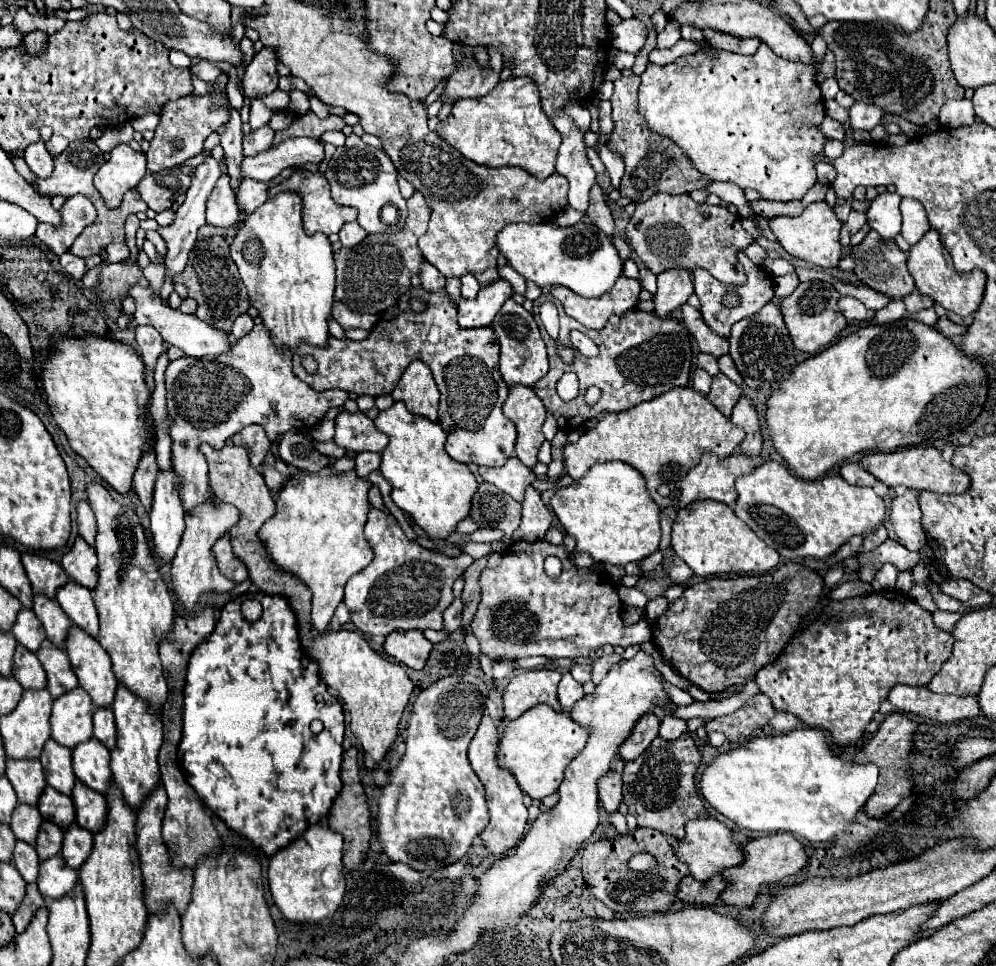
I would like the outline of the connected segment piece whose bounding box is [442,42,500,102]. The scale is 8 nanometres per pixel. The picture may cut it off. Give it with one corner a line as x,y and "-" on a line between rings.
454,42
452,54
458,58
458,68
446,84
442,100
460,100
460,98
480,98
486,96
498,82
500,76
492,68
482,68
476,58
466,58
460,50
460,44

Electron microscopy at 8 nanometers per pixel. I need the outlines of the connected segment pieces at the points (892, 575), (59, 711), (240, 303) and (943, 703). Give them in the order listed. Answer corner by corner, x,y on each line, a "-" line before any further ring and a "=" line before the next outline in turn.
882,564
882,568
876,572
876,576
874,576
874,580
872,580
872,588
874,588
876,592
894,588
896,578
898,578
898,568
896,568
894,564
=
74,688
64,696
58,696
52,704
52,740
66,748
74,748
80,742
92,738
92,700
84,688
=
210,236
210,238
198,240
190,252
186,270
178,276
178,282
186,284
190,290
190,298
194,298
198,302
196,316
224,332
230,332
232,322
240,314
248,312
250,300
246,294
244,282
240,280
238,268
234,264
234,260
230,258
230,244
226,242
224,236
=
896,684
890,694
888,694
888,702
902,714
916,714
922,718
930,718
934,722
958,722
958,720
966,720
966,718
976,718
980,714
980,706
976,696
950,696
950,694
934,694
930,692
926,686
914,688
914,686
904,686
904,684

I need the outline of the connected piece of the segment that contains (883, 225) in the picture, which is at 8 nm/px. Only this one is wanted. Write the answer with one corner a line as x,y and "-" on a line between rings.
884,192
878,194
868,208
868,224
876,230
884,240
894,238
900,232
902,216
900,216
900,194

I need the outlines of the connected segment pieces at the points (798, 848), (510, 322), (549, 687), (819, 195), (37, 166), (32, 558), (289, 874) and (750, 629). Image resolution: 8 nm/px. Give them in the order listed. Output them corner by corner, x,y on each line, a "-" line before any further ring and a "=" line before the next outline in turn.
770,834
770,836
760,836
750,840
748,844
742,846
746,860
738,866
726,868
722,876
726,878
726,888
722,892
722,902
728,906
750,906
760,888
776,884
784,876
792,876
800,872
808,864
808,856
804,852
804,846
792,836
792,834
=
512,298
502,306
502,310
494,316
494,322
490,324
500,340
500,374
508,386
524,384
534,386
546,372
548,372
548,356
546,346
540,336
538,324
534,316
524,310
520,304
516,304
=
548,668
524,670
516,674
502,694
506,718
516,720
536,704
548,704
556,712
562,712
562,706
556,696
560,678
562,674
558,670
548,670
=
817,181
816,184
804,195
804,199
802,200
804,207
807,207
813,202
824,200
827,190
827,186
824,186
824,184
822,184
821,182
819,183
819,181
=
36,142
36,144
28,146
26,152
24,152
24,160
26,160
26,164
30,166
30,170
32,170
38,178
48,178
48,176
52,174
54,160
52,160
52,156
48,154
44,142
=
24,552
22,564
26,568
26,574
32,582
32,590
36,594
46,594
46,596
54,598
58,588
62,588
68,582
64,568
60,564
44,558
44,556
=
326,818
320,820
320,824
312,824
312,828
304,832
304,836
298,836
298,840
292,840
292,844
288,844
288,848
280,848
280,852
276,852
270,858
268,864
270,892
276,906
288,920
318,922
338,910
344,888
340,886
336,890
328,890
320,880
322,870
330,864
342,868
342,836
328,828
=
786,562
772,572
762,576
732,576
732,578
710,578
684,590
684,594
668,604
668,610
652,622
654,644
672,666
690,680
694,686
708,694
722,692
734,684
746,684
754,680
756,672
776,660
794,636
800,620
812,612
826,596
824,580
798,562

